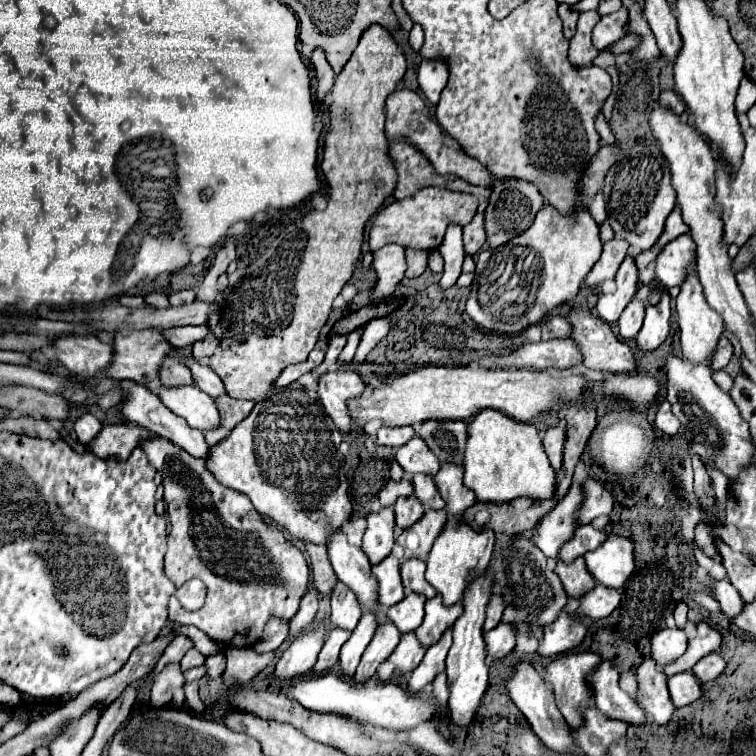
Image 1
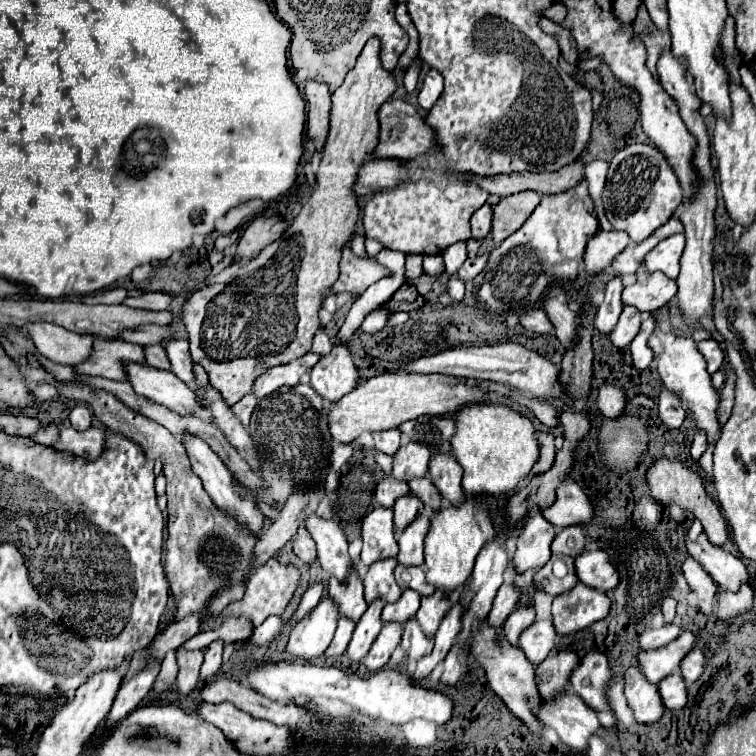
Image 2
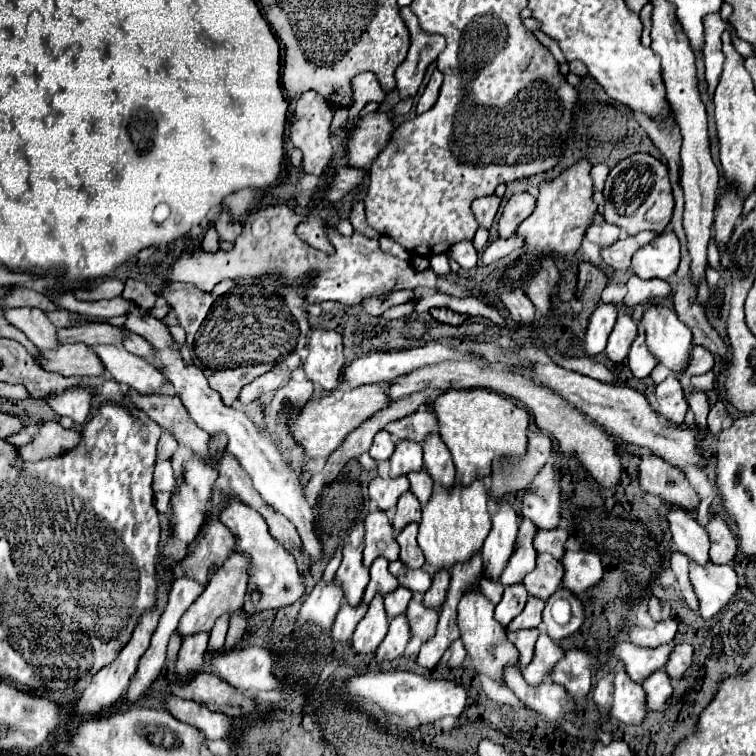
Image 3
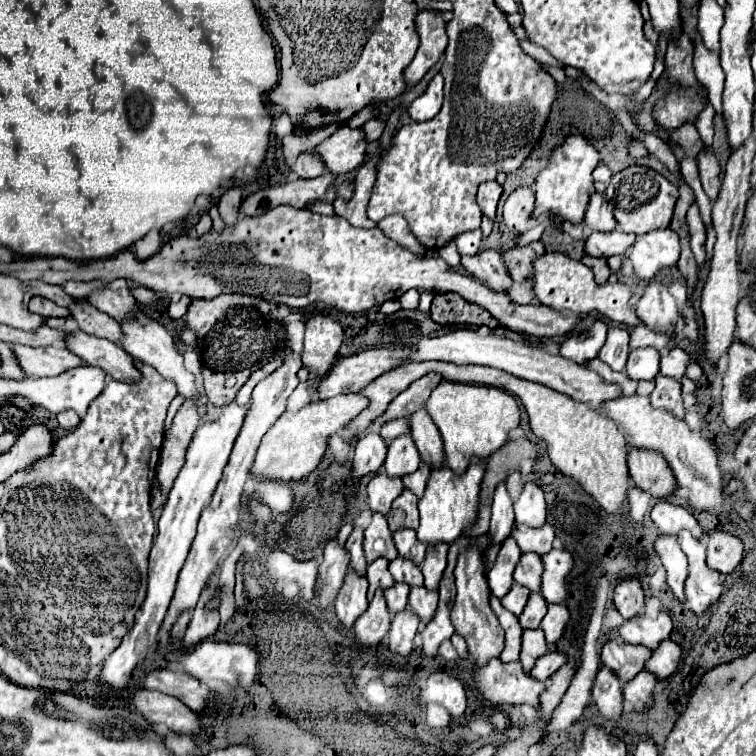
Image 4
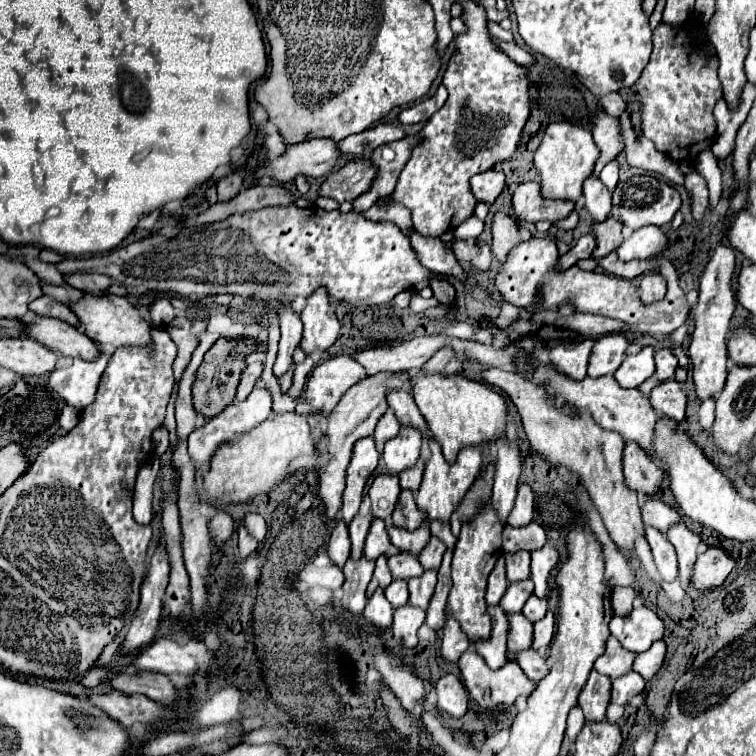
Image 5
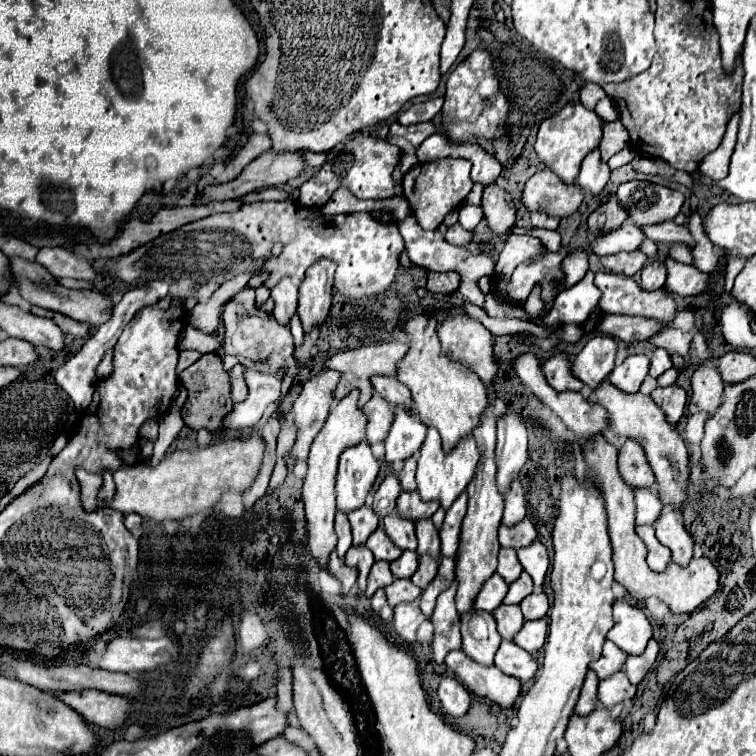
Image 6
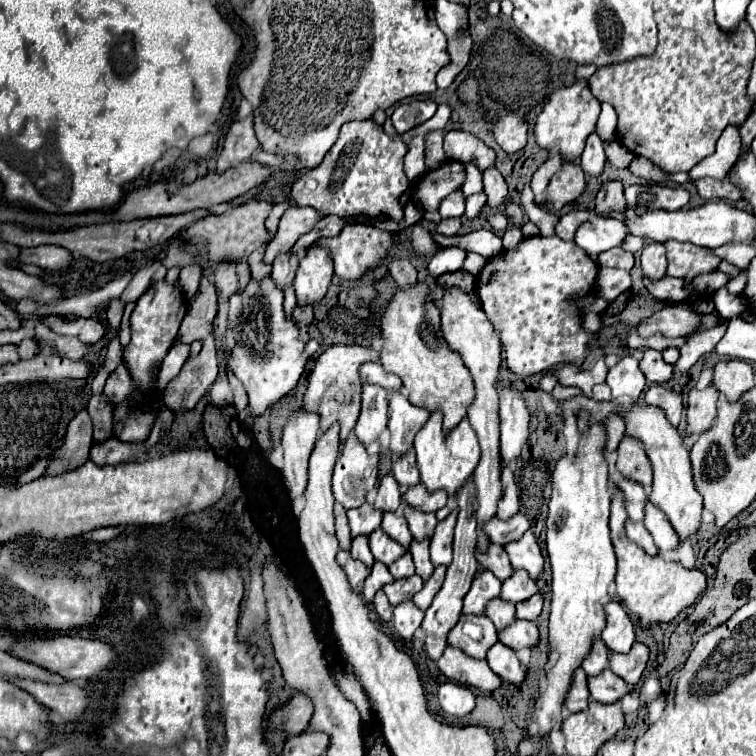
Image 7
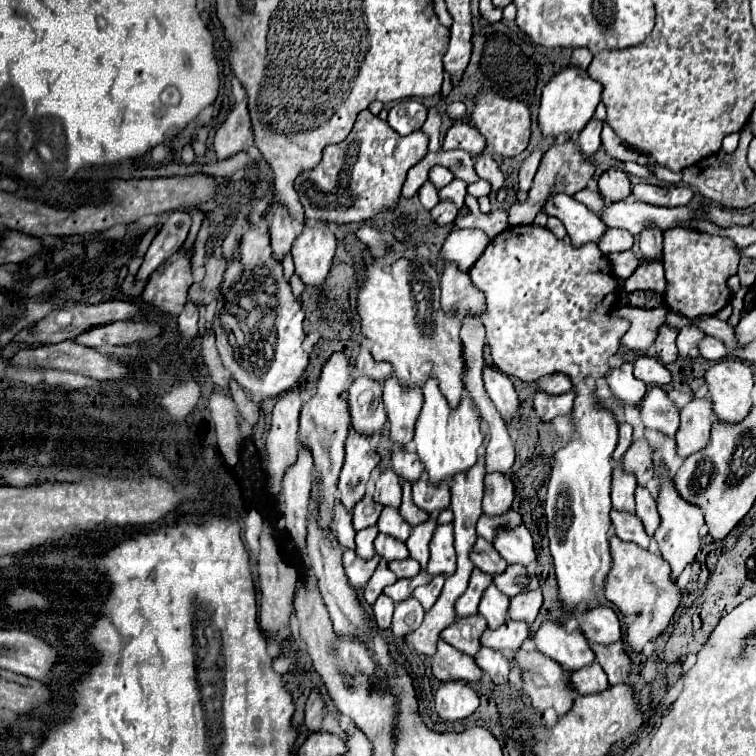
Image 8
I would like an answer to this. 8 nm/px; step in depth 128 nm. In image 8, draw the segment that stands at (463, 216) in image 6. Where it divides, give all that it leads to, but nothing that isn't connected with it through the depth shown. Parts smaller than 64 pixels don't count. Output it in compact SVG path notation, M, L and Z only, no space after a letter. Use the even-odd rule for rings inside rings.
M478 180L474 184L468 186L468 194L474 196L474 198L480 198L480 196L488 196L490 194L490 184L486 180Z

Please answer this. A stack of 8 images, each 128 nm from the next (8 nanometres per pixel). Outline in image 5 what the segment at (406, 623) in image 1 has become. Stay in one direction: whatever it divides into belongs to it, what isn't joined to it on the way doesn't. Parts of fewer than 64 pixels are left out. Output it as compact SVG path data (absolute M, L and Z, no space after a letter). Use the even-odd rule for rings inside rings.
M394 580L386 588L386 598L394 608L400 608L400 606L408 604L408 584L406 584L406 580Z

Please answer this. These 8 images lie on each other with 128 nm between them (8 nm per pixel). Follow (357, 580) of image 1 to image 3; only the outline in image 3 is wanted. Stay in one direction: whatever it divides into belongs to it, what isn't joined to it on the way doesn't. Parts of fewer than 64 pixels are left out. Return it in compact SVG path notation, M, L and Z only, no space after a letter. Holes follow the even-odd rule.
M158 350L156 352L156 362L158 360L160 360L160 370L172 382L176 394L180 394L180 398L182 398L184 406L188 408L192 420L202 430L208 430L208 434L226 434L230 454L234 454L236 460L240 462L240 466L248 472L248 476L254 482L254 488L260 492L260 496L268 504L272 504L278 512L282 512L298 528L298 534L304 542L306 554L312 560L322 562L324 560L324 550L322 550L322 540L320 540L320 534L318 534L318 528L316 528L314 510L304 500L302 484L300 484L298 476L290 470L290 466L288 466L284 454L280 452L280 448L266 434L260 434L260 430L256 430L256 426L252 426L252 420L242 410L224 406L220 394L216 394L208 386L208 380L204 378L200 368L196 368L192 364L186 364L176 352L170 352L170 350Z

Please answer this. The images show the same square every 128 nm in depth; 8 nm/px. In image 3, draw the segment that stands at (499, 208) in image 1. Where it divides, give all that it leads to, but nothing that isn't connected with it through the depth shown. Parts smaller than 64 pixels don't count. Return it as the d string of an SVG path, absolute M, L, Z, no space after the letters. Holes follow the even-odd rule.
M528 192L514 194L506 202L506 206L504 206L502 214L500 214L500 220L498 220L500 238L510 238L516 232L518 224L522 220L526 220L534 212L534 208L536 208L536 198L532 194L528 194Z

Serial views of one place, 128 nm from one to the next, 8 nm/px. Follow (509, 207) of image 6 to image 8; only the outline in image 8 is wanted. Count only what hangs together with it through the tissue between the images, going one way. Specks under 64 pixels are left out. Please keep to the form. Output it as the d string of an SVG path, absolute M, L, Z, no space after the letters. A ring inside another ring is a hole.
M482 152L480 156L476 156L476 172L480 178L488 180L492 184L492 190L498 192L504 186L504 174L500 172L498 164L494 162L494 158L490 156L490 152Z

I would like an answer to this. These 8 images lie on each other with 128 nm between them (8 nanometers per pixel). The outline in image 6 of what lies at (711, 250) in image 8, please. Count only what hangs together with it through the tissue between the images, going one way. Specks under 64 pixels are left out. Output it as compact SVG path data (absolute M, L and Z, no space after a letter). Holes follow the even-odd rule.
M672 244L670 248L670 256L678 262L684 262L684 264L692 264L692 254L690 254L690 248L686 248L684 244Z

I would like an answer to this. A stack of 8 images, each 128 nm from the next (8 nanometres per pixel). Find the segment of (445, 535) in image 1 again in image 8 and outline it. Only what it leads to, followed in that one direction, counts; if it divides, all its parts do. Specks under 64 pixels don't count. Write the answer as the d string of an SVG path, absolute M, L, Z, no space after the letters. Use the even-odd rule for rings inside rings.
M430 378L424 388L424 408L420 412L420 418L416 422L416 452L420 456L420 462L424 464L424 470L428 474L428 480L432 484L440 484L444 480L452 480L458 472L468 470L476 464L478 448L484 442L484 432L480 428L480 414L474 410L472 398L468 394L462 396L462 402L456 410L452 410L446 402L446 398L438 390L438 382Z

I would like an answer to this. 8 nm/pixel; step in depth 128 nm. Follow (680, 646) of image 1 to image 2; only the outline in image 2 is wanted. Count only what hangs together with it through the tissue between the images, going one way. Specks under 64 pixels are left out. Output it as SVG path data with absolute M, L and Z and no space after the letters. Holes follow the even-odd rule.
M666 624L662 628L650 628L640 634L640 648L642 650L656 650L660 646L668 646L668 642L680 636L680 626Z

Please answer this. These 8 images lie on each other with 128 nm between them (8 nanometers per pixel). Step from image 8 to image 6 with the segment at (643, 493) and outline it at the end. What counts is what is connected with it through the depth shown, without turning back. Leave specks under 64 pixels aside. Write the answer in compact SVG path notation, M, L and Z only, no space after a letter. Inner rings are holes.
M664 506L662 516L654 524L656 538L672 550L672 560L680 566L686 566L692 560L692 548L694 538L692 534L682 526L678 518L678 510L672 510L672 506Z

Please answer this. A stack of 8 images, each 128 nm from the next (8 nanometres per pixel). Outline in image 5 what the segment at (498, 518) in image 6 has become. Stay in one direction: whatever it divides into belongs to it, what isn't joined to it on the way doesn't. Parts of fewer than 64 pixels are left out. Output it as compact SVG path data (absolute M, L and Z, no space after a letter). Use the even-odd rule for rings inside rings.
M484 506L484 510L472 518L470 522L466 522L462 526L462 532L458 536L456 548L454 548L454 558L452 558L452 590L450 590L450 598L448 598L448 606L452 616L460 622L462 630L466 632L466 636L470 638L470 642L474 640L484 640L488 638L488 634L492 634L492 618L486 614L488 604L484 598L484 590L486 590L486 580L488 574L492 572L496 560L502 554L502 524L498 520L498 516L494 514L492 506Z

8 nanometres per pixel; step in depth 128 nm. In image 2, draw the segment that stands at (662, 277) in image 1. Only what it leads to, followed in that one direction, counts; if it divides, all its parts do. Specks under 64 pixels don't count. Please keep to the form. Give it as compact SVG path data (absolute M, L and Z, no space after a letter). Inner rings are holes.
M674 234L662 240L650 254L644 258L644 266L650 272L664 272L668 278L676 278L680 272L680 256L684 252L684 234Z

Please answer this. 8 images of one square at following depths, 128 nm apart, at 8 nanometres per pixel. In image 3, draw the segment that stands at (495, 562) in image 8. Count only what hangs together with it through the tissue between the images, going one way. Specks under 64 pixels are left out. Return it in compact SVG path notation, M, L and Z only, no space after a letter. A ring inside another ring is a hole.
M538 554L538 566L530 574L526 574L524 586L532 596L540 600L548 600L560 588L562 576L564 576L564 568L556 558L552 558L550 554ZM546 564L554 564L556 574L548 574Z

